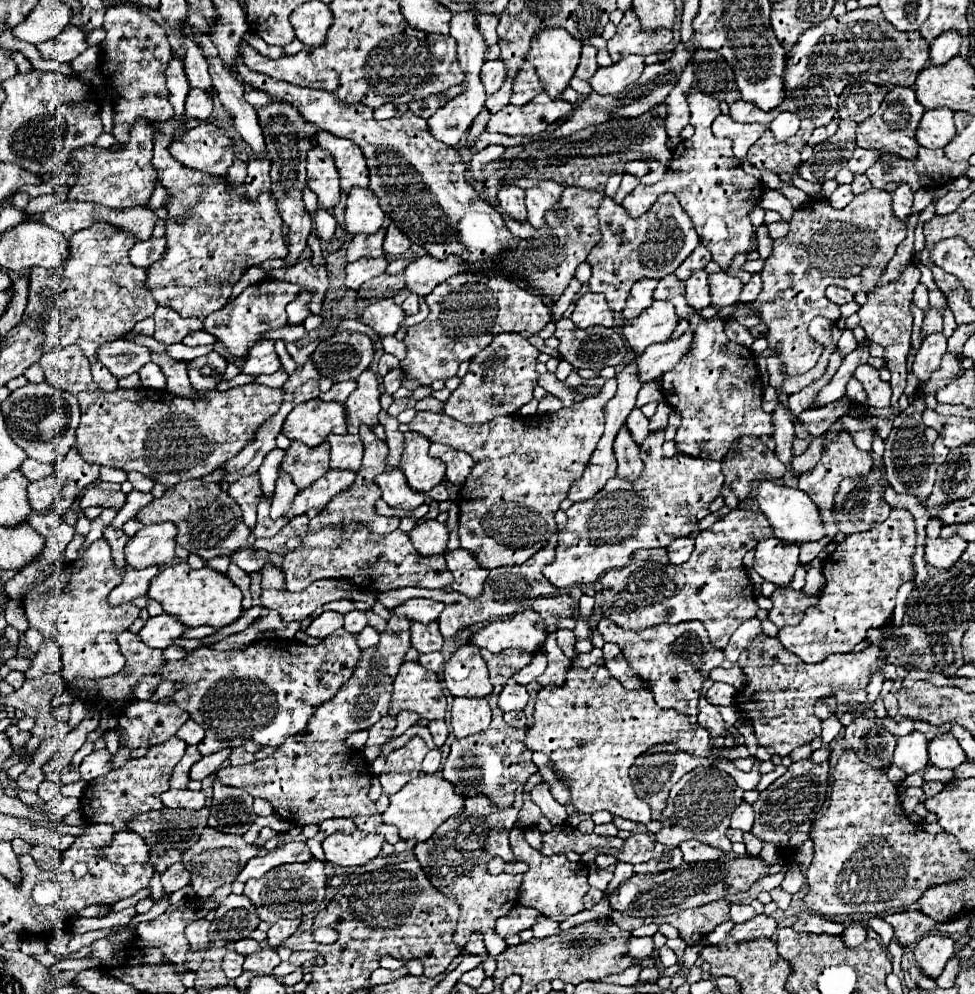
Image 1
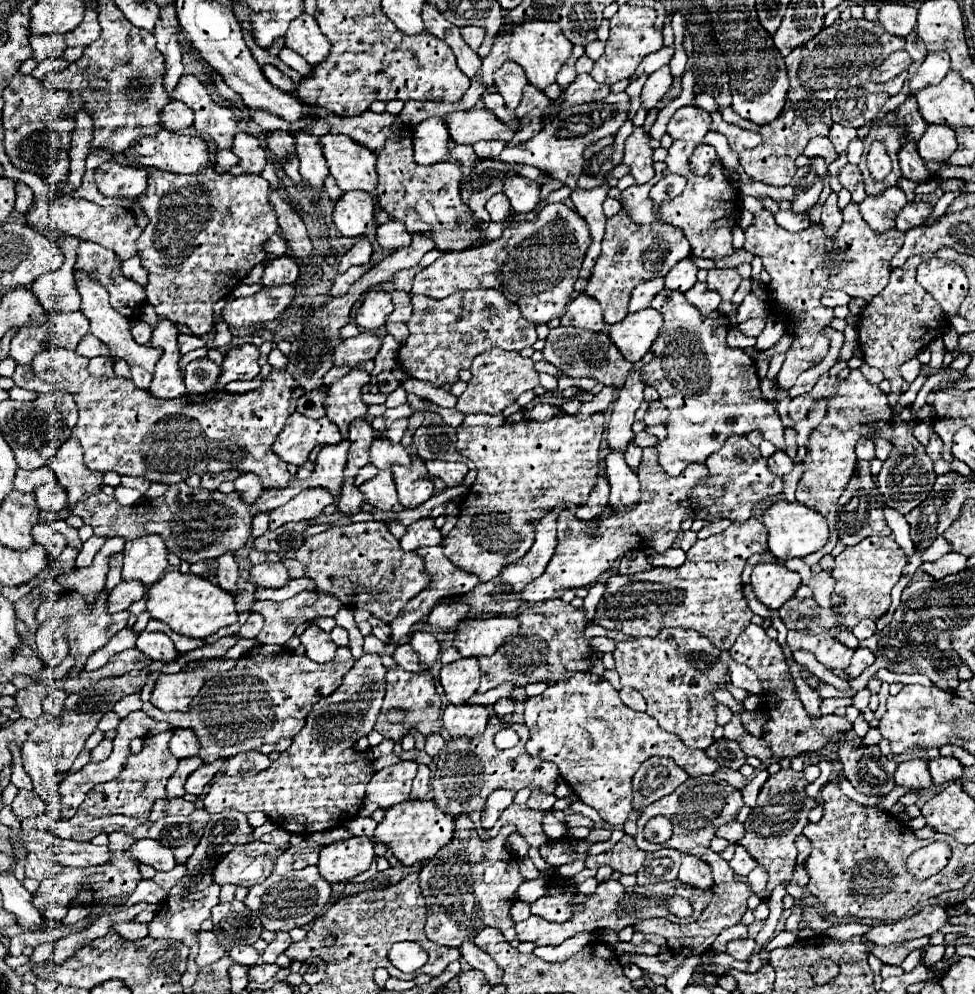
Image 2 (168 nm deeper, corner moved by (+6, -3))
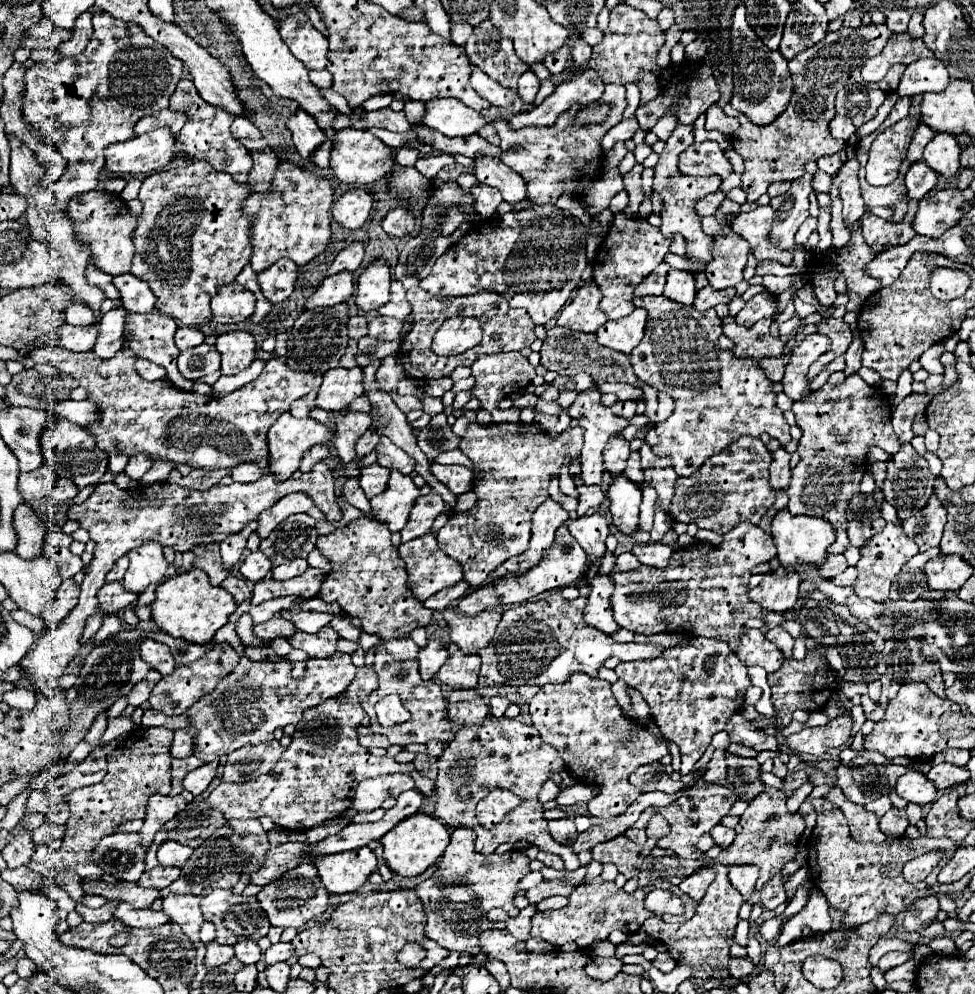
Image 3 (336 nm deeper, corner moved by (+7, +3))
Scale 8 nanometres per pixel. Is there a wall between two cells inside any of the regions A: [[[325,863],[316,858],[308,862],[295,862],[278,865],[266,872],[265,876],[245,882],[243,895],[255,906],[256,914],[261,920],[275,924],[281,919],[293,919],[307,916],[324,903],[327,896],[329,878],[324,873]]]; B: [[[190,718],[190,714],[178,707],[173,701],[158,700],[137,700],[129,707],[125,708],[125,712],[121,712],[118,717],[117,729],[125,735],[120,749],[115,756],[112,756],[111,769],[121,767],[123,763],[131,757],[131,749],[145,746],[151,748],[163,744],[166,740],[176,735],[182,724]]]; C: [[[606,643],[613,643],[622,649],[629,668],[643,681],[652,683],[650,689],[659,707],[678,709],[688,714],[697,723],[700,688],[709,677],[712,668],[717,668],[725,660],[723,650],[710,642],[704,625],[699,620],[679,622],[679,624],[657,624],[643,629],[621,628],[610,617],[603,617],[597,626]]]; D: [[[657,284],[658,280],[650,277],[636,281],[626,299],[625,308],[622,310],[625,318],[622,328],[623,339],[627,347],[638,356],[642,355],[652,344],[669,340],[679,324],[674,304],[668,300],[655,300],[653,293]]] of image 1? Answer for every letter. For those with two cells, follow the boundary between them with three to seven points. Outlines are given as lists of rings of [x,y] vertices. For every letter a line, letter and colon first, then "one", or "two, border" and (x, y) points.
A: one
B: one
C: one
D: two, border (654, 299), (649, 306), (633, 319), (625, 321)

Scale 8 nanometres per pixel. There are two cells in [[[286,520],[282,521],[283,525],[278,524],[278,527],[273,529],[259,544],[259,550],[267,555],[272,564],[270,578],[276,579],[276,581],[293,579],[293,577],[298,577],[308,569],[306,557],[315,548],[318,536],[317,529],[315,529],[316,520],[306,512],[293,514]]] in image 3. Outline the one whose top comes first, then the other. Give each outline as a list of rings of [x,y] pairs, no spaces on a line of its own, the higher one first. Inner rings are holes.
[[[305,512],[293,514],[286,520],[259,544],[259,550],[267,555],[272,567],[296,558],[306,559],[315,548],[318,536],[315,519]]]
[[[293,559],[289,562],[282,563],[276,567],[272,567],[270,571],[270,578],[276,579],[276,581],[285,581],[286,579],[293,579],[298,577],[305,570],[308,569],[306,559]]]

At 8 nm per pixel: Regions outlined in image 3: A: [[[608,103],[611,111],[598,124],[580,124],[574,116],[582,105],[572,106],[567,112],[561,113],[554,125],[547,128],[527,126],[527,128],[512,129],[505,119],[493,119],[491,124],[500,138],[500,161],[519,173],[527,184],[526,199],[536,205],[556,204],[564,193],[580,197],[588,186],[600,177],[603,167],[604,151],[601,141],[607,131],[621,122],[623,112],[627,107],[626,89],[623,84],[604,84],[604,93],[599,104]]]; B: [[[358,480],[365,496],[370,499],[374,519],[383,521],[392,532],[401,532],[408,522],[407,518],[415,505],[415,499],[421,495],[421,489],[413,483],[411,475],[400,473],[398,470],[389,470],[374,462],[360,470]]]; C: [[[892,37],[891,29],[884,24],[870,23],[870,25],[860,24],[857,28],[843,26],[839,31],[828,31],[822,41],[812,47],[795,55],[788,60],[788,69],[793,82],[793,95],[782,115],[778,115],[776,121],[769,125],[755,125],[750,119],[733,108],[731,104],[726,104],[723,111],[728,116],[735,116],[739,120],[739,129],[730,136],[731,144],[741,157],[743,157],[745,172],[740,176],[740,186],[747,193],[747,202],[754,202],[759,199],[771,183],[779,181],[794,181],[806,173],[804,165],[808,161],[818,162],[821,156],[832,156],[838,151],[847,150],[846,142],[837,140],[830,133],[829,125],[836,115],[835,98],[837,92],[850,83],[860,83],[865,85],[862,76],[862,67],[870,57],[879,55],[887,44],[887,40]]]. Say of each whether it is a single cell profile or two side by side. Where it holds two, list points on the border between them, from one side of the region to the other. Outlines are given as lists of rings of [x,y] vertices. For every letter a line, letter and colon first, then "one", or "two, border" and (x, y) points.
A: one
B: two, border (390, 470), (386, 487), (370, 500)
C: one

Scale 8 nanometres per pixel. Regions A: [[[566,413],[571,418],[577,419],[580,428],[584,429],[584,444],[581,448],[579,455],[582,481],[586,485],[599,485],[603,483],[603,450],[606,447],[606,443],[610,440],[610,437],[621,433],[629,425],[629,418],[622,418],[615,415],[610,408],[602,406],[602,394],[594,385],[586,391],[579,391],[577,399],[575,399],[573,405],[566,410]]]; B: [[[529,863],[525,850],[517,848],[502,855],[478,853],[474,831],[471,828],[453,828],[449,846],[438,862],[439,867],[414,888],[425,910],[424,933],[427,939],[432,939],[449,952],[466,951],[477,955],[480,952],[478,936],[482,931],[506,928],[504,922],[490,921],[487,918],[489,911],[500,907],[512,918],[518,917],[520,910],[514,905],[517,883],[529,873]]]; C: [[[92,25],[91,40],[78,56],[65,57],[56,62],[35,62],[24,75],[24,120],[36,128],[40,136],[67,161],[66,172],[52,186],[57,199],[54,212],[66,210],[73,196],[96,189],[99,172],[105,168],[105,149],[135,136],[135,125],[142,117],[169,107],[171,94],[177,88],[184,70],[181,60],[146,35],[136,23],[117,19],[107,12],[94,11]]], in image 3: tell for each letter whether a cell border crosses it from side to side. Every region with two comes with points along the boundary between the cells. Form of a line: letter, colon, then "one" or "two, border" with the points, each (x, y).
A: one
B: one
C: one

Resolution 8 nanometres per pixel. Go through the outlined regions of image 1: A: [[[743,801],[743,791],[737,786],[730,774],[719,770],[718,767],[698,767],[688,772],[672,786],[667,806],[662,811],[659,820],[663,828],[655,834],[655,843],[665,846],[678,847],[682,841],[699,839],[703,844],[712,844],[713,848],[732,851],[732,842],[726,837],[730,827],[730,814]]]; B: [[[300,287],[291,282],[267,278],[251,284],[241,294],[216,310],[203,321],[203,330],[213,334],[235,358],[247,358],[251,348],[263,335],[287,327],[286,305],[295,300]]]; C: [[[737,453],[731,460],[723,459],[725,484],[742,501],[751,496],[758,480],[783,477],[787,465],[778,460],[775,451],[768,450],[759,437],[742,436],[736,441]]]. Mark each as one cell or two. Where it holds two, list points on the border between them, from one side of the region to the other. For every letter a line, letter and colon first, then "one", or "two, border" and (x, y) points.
A: one
B: one
C: one

